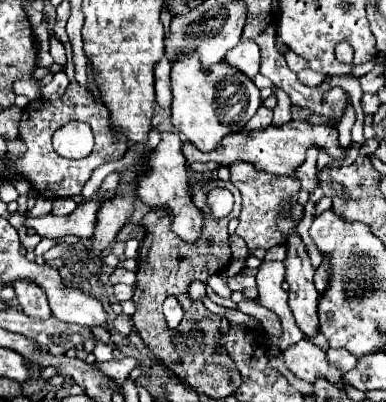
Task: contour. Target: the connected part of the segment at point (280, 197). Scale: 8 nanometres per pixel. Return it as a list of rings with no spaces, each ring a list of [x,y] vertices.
[[[235,161],[233,165],[229,165],[231,169],[231,183],[241,191],[243,195],[243,209],[239,215],[239,227],[237,227],[237,235],[241,239],[245,239],[249,249],[271,249],[275,245],[281,245],[285,241],[285,235],[279,233],[277,225],[275,225],[275,215],[279,211],[279,205],[285,199],[293,201],[293,213],[291,217],[295,221],[301,219],[303,215],[303,207],[297,203],[297,193],[299,193],[299,181],[295,177],[273,177],[269,173],[261,173],[257,169],[253,169],[253,165],[245,163],[245,161]]]

